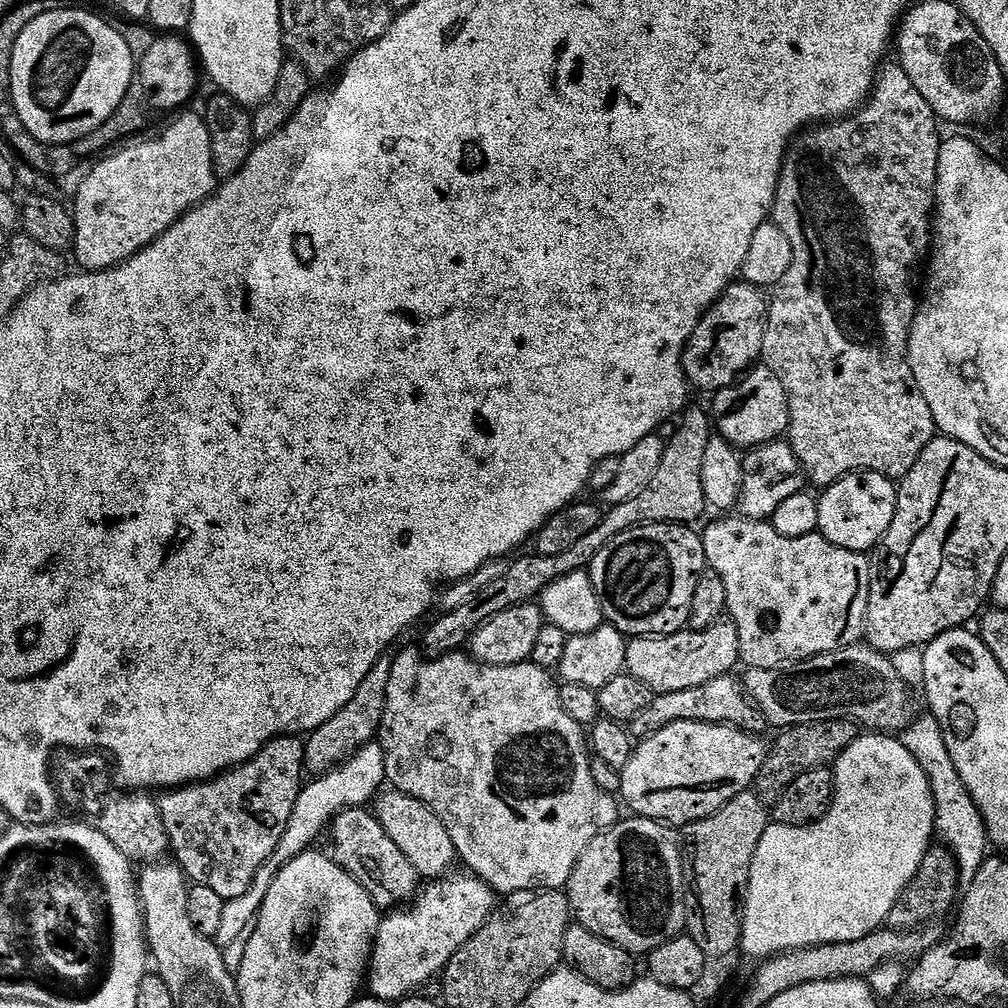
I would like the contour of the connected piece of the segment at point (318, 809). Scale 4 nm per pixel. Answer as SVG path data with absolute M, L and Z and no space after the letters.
M376 742L367 744L364 748L360 748L350 761L341 765L338 769L325 773L317 780L319 780L317 783L312 782L309 785L307 783L301 789L288 827L289 830L296 830L300 820L302 822L314 820L318 824L316 830L306 830L306 832L312 832L312 834L308 834L308 842L311 845L325 833L325 830L329 827L329 821L331 823L336 815L339 815L342 811L348 811L349 808L365 807L366 802L375 792L381 791L380 786L383 787L387 781L384 749Z

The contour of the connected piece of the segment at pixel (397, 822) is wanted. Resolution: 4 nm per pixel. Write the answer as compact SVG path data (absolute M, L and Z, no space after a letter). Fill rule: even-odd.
M388 790L383 793L384 801L380 804L378 819L386 834L408 856L413 869L424 876L440 876L452 863L457 863L458 855L454 842L446 826L432 813L421 800L407 796L405 792Z

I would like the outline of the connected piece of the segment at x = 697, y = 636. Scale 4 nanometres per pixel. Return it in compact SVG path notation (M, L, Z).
M717 622L710 628L675 632L672 636L640 638L635 643L628 649L627 671L638 682L652 688L652 691L656 694L690 690L691 688L702 686L719 676L727 676L733 671L732 667L738 664L740 660L738 630L736 629L736 625L731 622Z

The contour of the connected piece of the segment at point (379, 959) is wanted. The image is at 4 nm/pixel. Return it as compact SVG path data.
M479 878L468 879L472 880L442 885L437 892L430 893L413 912L393 911L389 915L393 916L381 923L370 957L370 975L366 980L367 987L368 984L372 987L373 997L387 1002L399 1002L411 997L427 980L434 979L448 963L449 967L460 949L470 943L484 929L485 924L493 919L492 911L496 908L497 893Z

